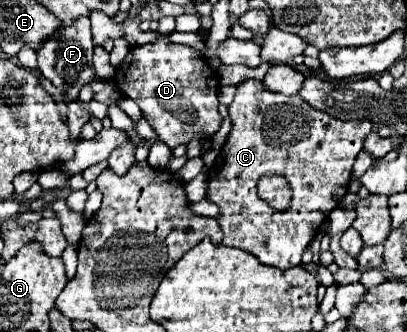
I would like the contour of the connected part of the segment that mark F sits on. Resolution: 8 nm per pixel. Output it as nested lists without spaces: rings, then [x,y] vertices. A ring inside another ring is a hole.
[[[77,18],[71,26],[61,26],[55,38],[47,38],[47,42],[43,42],[43,46],[39,46],[37,50],[37,68],[59,90],[69,90],[71,86],[81,88],[89,84],[95,78],[93,36],[91,36],[89,18]]]

